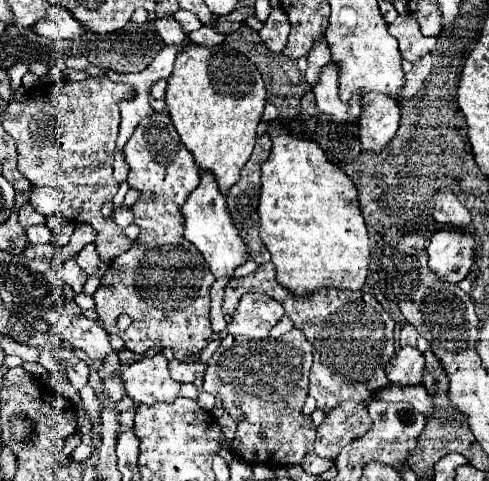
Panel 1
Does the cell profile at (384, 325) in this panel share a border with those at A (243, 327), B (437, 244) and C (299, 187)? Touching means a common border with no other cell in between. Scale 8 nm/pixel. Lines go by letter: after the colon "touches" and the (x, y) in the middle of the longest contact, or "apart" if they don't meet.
A: touches (259, 292)
B: apart
C: touches (313, 291)

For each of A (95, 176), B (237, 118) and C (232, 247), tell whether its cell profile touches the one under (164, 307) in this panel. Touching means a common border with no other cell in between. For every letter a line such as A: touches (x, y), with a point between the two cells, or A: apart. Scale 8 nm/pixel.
A: touches (124, 252)
B: touches (181, 140)
C: touches (189, 240)

